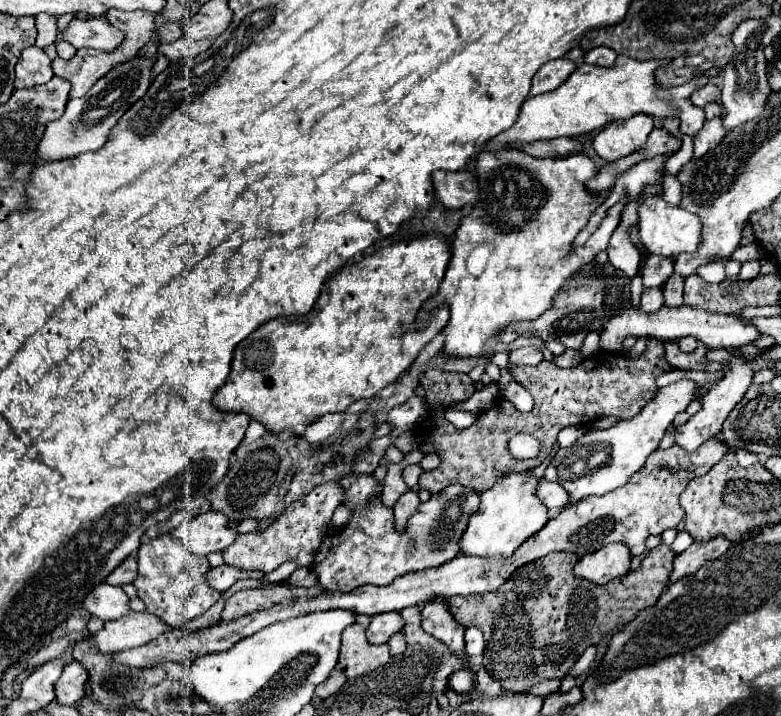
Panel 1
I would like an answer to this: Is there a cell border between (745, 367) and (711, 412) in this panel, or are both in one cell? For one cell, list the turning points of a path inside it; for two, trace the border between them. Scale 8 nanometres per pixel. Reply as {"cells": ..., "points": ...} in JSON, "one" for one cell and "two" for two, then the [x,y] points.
{"cells":"one","points":[[719,404]]}

